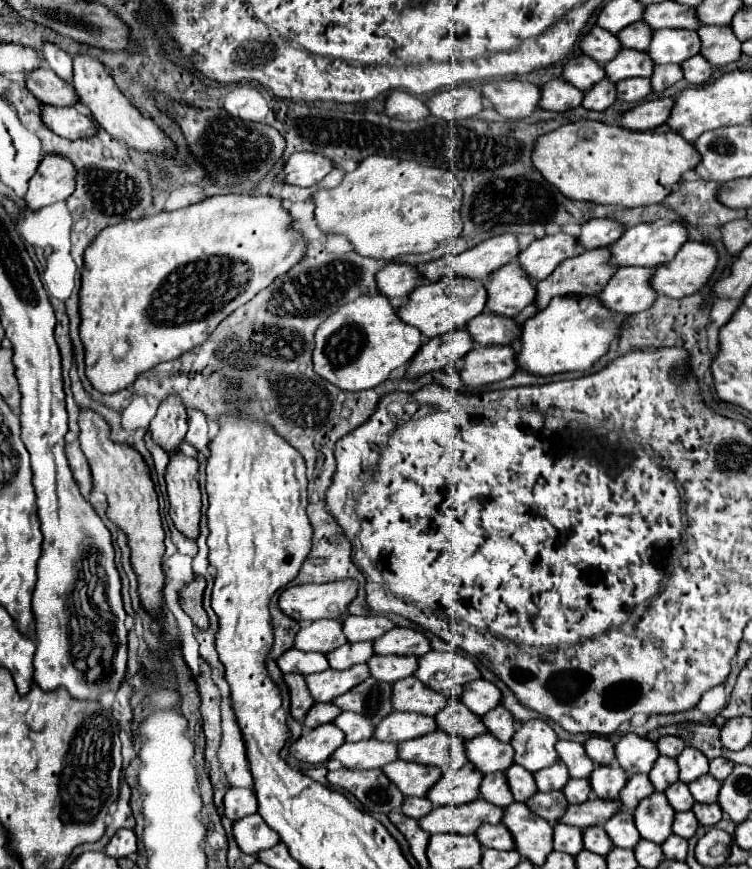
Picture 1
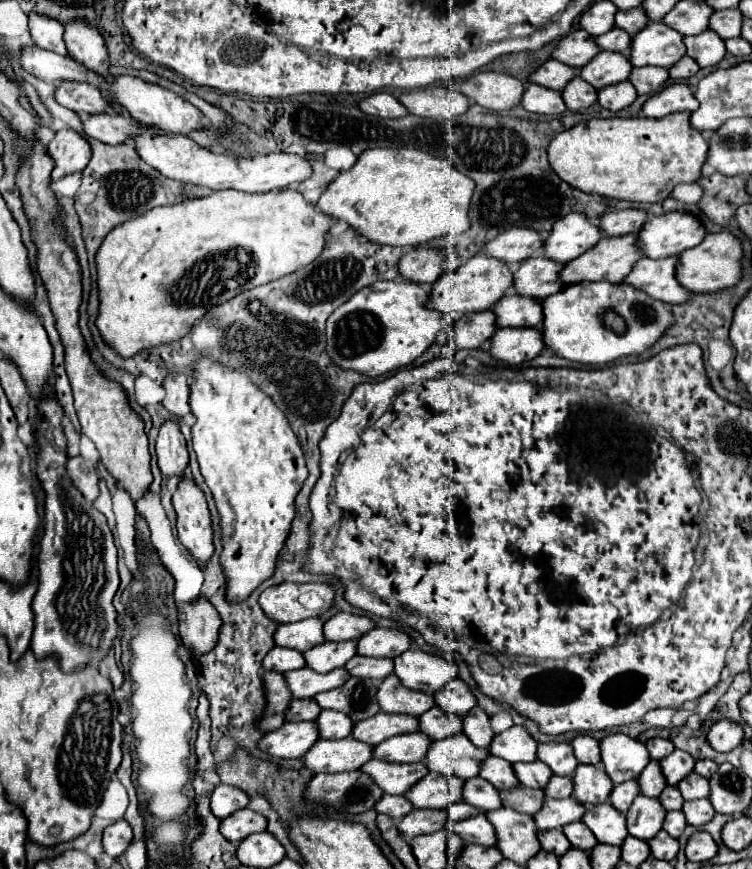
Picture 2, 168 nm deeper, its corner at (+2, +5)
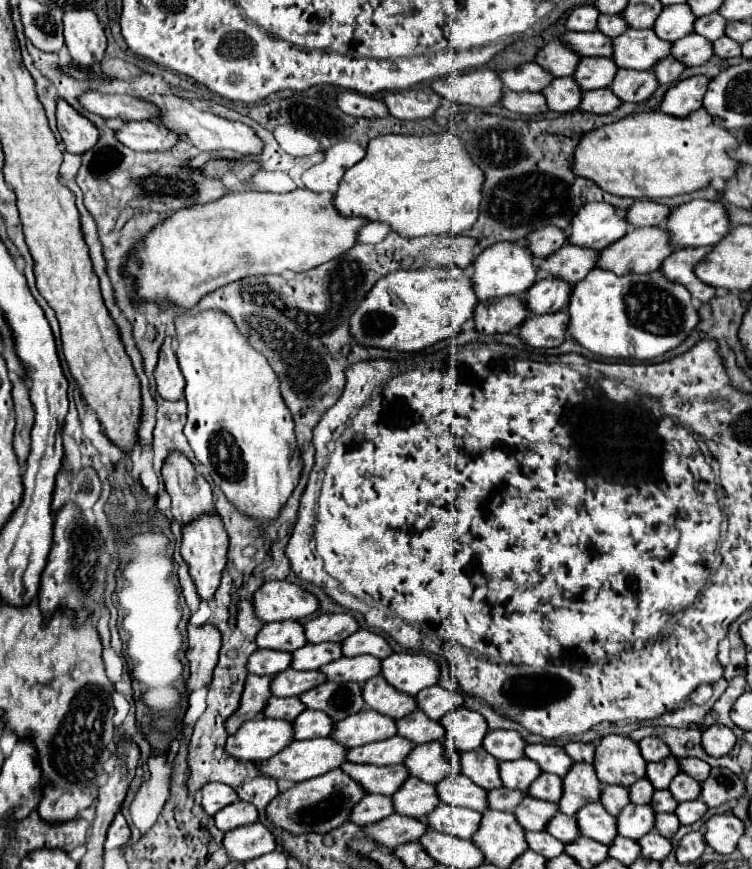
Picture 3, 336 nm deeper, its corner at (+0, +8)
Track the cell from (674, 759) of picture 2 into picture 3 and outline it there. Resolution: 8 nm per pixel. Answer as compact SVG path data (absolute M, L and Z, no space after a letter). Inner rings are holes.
M667 757L657 763L647 763L645 777L651 781L655 789L667 789L667 785L677 773L679 773L679 761L675 757Z

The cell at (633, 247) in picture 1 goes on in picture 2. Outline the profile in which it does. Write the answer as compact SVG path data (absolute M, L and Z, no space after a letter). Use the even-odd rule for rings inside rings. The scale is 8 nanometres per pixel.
M667 212L649 218L637 232L637 248L647 258L677 256L701 242L705 230L689 212Z

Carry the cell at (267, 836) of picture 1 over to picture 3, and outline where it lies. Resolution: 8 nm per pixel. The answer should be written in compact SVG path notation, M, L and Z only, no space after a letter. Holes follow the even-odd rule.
M233 801L231 805L227 805L223 811L215 813L215 825L227 833L239 825L249 825L255 823L259 819L255 805L247 803L247 801Z

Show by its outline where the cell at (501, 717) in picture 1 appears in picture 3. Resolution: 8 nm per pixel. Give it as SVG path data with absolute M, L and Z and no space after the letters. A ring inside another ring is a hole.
M465 707L453 709L441 721L445 727L445 747L453 751L473 751L481 747L487 729L485 719L477 711Z

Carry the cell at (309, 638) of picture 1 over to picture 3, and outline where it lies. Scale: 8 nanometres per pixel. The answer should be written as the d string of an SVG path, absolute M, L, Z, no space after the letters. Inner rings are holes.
M279 621L279 623L265 623L257 633L257 647L259 649L275 649L293 653L295 649L303 647L305 633L299 621Z

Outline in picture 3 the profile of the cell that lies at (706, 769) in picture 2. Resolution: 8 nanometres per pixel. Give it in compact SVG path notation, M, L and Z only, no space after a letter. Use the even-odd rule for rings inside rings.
M687 757L687 759L679 759L679 767L683 773L687 773L689 777L693 777L695 781L705 781L709 777L709 771L711 767L701 761L701 759L695 759L695 757Z

